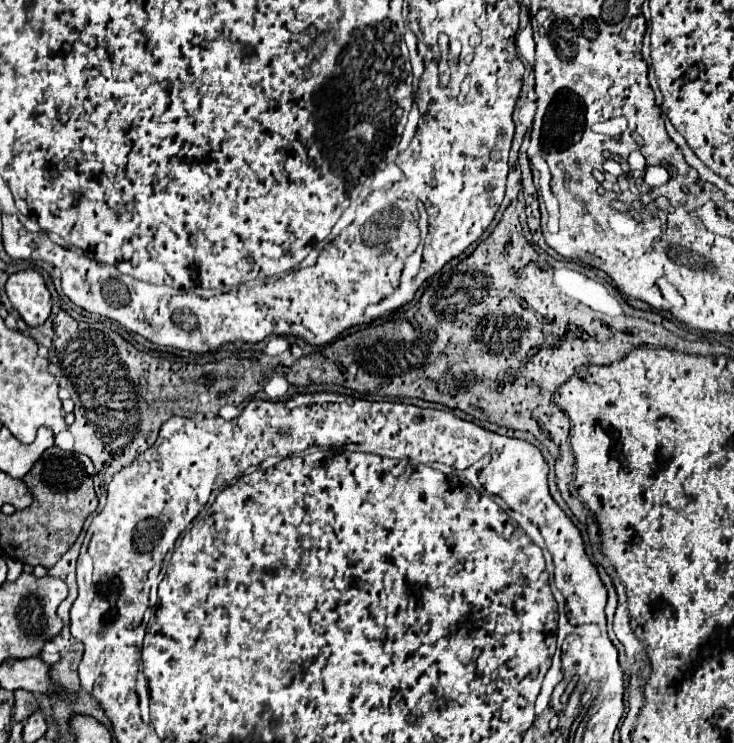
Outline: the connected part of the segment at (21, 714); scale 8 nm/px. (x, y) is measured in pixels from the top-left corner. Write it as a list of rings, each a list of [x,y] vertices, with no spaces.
[[[16,690],[14,696],[16,696],[16,702],[14,702],[14,722],[26,720],[30,714],[34,714],[40,708],[40,702],[38,702],[38,698],[32,692]]]

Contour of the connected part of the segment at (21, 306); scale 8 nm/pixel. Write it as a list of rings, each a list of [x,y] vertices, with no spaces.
[[[14,272],[6,282],[6,294],[28,326],[40,326],[50,316],[52,300],[40,272]]]

